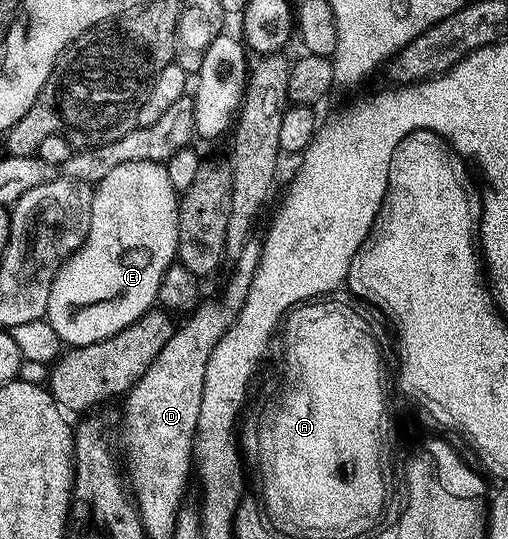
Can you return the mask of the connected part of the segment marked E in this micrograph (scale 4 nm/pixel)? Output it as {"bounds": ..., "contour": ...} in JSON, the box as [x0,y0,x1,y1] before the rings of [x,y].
{"bounds":[46,160,179,348],"contour":[[[158,160],[122,162],[122,166],[114,166],[95,185],[90,230],[80,249],[60,265],[50,286],[46,322],[54,330],[57,341],[65,340],[65,345],[73,348],[102,342],[149,312],[157,303],[166,270],[178,256],[179,209],[178,191],[171,184],[165,165]]]}

